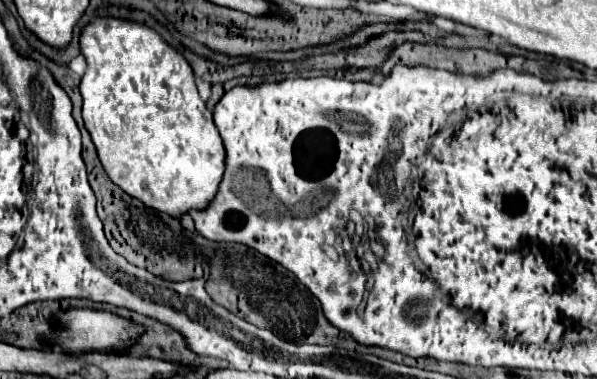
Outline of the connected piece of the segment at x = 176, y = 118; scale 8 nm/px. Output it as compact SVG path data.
M94 19L84 27L80 47L88 63L80 83L80 93L84 97L82 117L112 183L130 197L142 201L148 209L176 219L184 213L208 207L224 175L226 151L212 113L198 97L188 61L150 27L122 19Z

